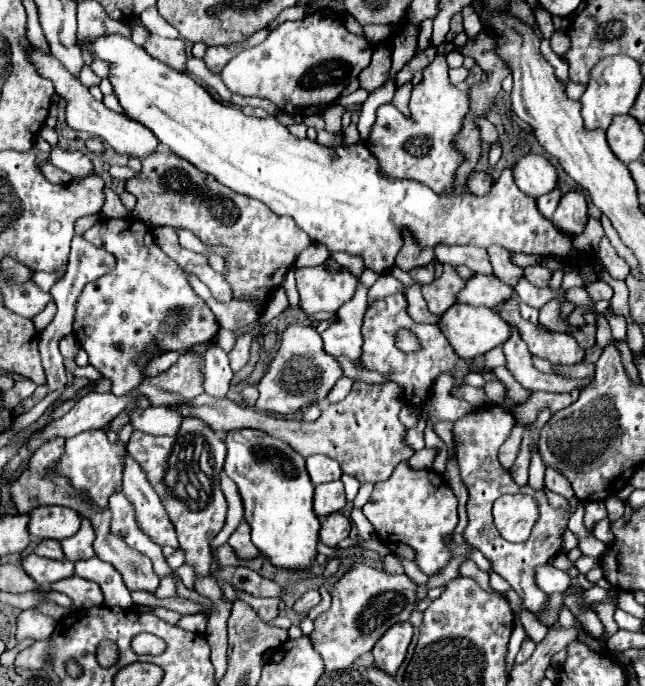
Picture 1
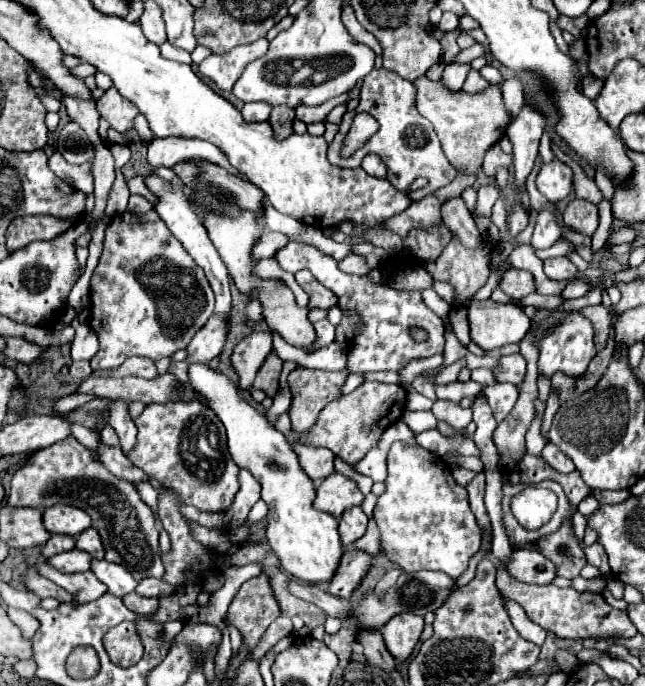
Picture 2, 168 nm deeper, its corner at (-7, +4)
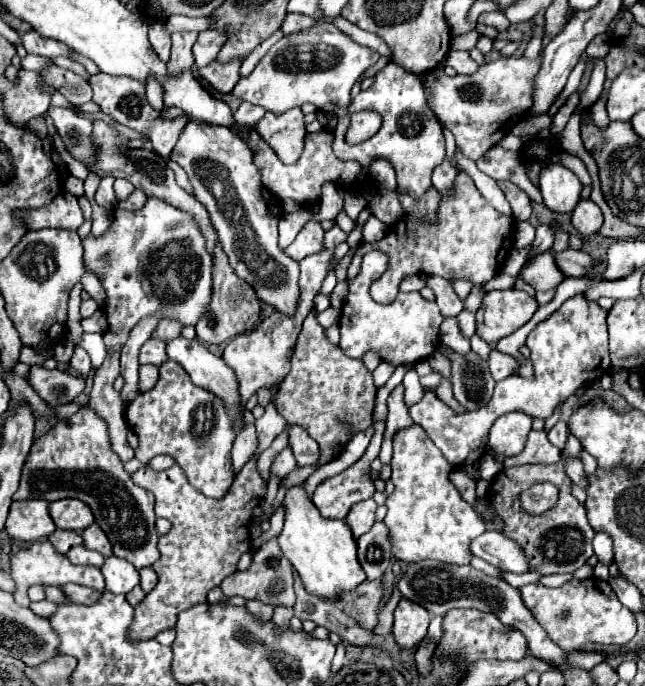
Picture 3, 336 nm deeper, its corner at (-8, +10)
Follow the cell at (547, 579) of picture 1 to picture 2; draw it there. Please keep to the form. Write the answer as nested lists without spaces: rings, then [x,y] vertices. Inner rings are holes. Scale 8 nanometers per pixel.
[[[517,549],[511,551],[511,557],[507,563],[501,563],[505,571],[523,583],[535,583],[535,585],[549,585],[555,579],[555,565],[547,561],[539,551],[535,549]]]

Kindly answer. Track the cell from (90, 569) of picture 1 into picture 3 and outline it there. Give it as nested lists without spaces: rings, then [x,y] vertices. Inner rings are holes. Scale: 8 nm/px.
[[[108,557],[102,565],[102,575],[106,579],[106,591],[112,593],[128,593],[138,585],[138,571],[132,563],[124,559]]]

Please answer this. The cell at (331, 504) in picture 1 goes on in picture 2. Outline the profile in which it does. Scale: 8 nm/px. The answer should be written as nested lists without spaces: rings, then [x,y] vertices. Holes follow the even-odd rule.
[[[331,473],[331,477],[323,479],[317,485],[317,495],[313,507],[317,511],[325,511],[339,519],[345,509],[361,505],[365,495],[359,491],[357,483],[341,473]]]

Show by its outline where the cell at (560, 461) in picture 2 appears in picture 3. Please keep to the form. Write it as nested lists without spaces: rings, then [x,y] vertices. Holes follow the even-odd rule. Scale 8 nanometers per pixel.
[[[558,421],[550,431],[548,431],[548,439],[554,447],[558,447],[560,451],[566,447],[566,439],[568,439],[568,429],[564,427],[564,421]]]

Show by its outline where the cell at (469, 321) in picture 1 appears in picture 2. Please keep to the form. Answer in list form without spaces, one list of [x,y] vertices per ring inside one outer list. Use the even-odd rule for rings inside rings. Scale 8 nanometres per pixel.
[[[485,299],[471,301],[469,327],[471,341],[475,341],[485,351],[493,351],[507,343],[519,343],[527,335],[531,319],[519,305]]]

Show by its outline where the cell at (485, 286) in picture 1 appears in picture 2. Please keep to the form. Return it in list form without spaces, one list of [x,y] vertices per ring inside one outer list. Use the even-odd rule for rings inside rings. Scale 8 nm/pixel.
[[[509,269],[505,275],[503,275],[503,283],[501,283],[501,289],[513,297],[513,299],[521,299],[521,297],[527,297],[531,293],[535,293],[535,279],[529,271],[523,271],[523,269]]]

